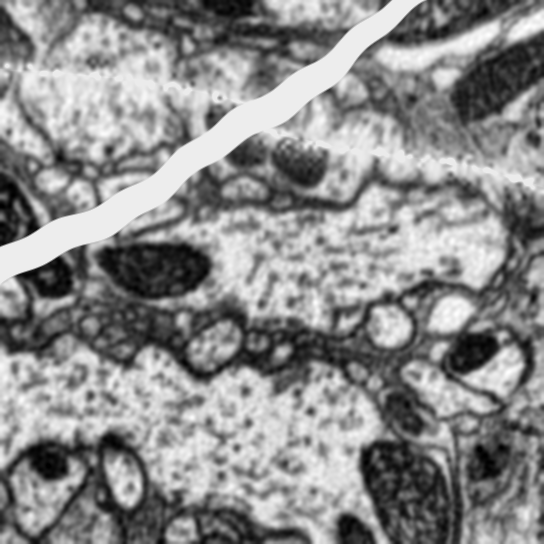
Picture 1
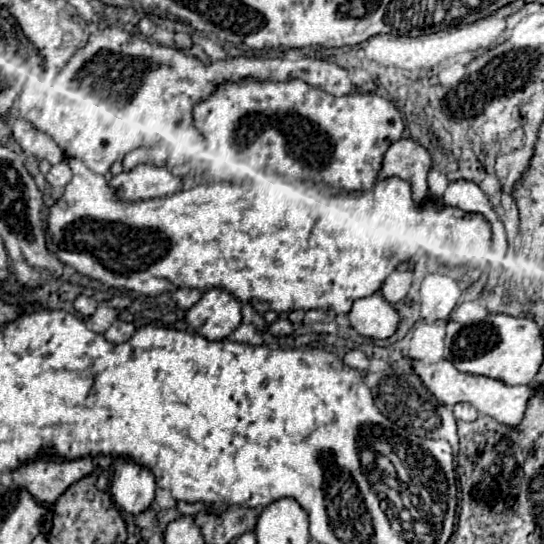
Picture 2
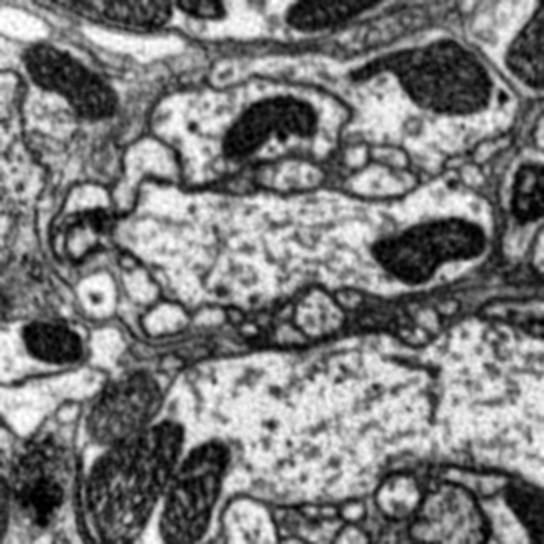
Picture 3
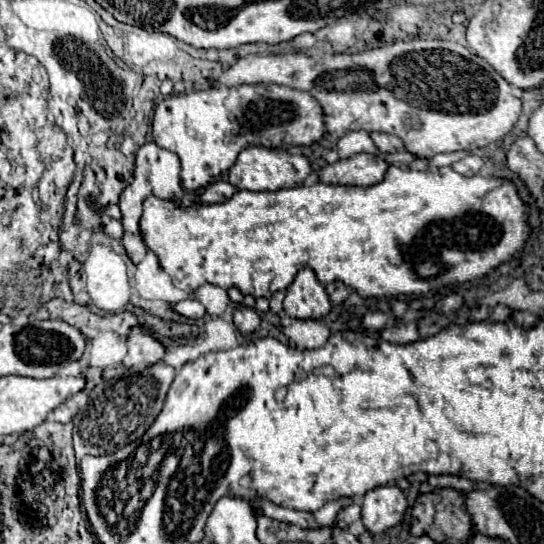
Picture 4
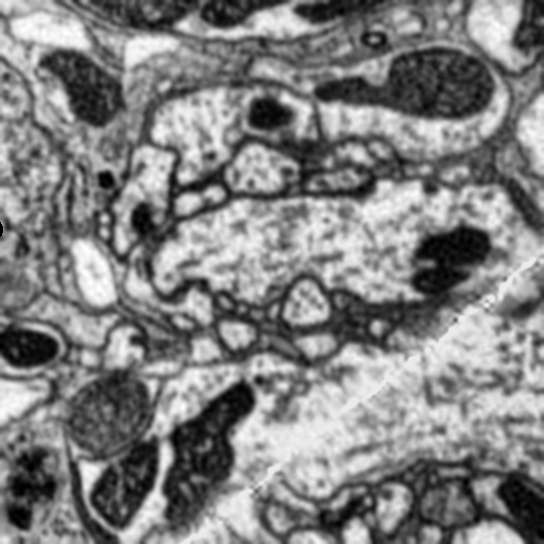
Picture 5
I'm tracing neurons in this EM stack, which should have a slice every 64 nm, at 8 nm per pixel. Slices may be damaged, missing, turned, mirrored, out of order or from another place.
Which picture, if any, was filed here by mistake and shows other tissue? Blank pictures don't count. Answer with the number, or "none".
none

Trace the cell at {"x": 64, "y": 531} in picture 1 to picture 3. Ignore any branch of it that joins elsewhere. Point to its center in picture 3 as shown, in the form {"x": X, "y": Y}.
{"x": 452, "y": 517}

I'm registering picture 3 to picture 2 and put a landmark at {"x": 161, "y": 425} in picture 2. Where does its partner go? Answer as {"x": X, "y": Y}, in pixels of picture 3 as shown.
{"x": 373, "y": 428}

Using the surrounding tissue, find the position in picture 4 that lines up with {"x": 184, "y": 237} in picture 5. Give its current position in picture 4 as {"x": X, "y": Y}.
{"x": 194, "y": 232}

